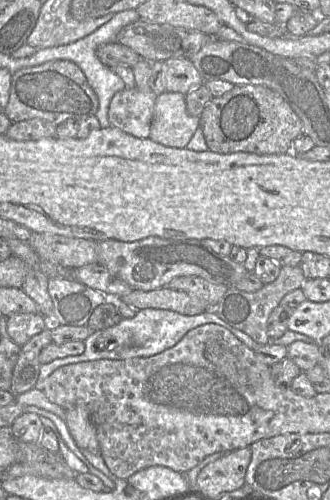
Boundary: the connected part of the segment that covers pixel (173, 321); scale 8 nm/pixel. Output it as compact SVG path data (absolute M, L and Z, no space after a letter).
M146 308L137 311L136 315L132 318L122 317L118 324L92 332L84 340L85 350L82 354L58 358L47 364L40 365L38 379L34 387L38 390L43 390L44 381L48 376L56 369L65 365L100 359L122 360L135 357L150 357L159 354L177 344L189 330L207 323L214 323L226 328L255 352L262 346L243 331L234 328L229 323L222 320L212 311L205 311L197 315L189 316L179 314L172 310Z

